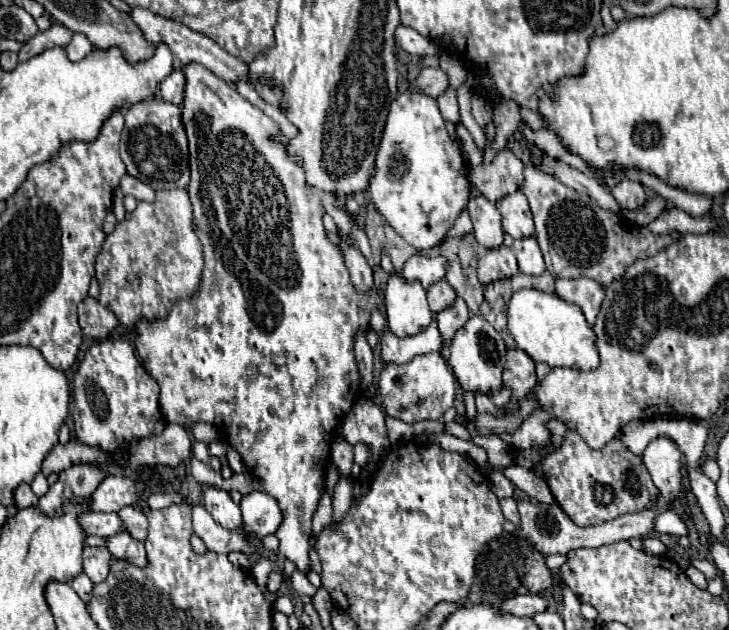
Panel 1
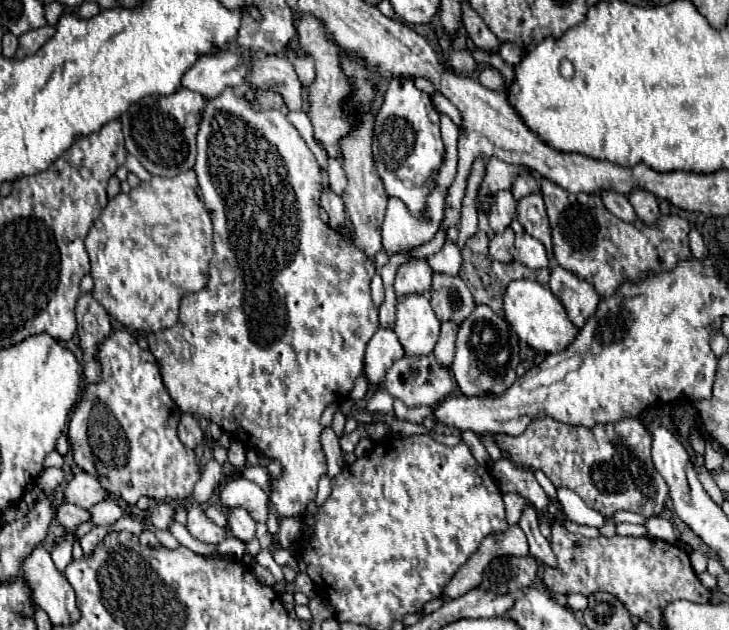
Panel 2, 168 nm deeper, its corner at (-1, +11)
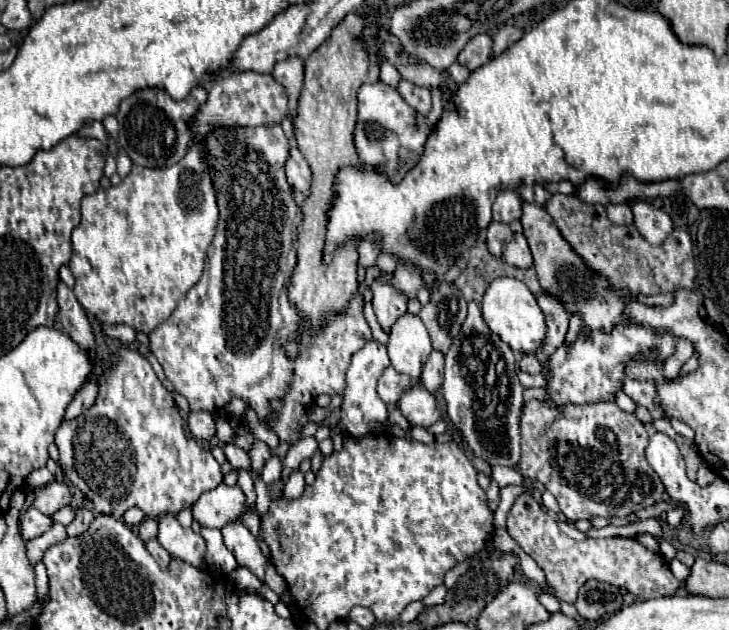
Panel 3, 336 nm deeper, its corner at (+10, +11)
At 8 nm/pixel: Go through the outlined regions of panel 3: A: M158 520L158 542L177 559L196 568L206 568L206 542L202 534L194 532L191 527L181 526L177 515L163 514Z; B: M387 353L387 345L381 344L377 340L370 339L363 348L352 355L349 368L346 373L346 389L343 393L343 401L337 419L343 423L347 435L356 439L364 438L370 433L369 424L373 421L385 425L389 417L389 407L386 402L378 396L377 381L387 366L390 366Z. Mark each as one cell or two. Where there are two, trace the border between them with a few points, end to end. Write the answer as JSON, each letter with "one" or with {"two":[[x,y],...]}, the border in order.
{"A":"one","B":"one"}

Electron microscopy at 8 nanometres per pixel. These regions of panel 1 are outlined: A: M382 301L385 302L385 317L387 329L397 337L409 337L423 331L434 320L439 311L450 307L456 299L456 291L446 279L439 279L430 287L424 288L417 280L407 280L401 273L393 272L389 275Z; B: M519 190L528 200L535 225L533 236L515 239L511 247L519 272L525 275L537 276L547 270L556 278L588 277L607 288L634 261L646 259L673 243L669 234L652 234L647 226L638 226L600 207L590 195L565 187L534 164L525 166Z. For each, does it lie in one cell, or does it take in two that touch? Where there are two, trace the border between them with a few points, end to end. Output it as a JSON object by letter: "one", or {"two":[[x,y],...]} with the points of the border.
{"A":{"two":[[427,288],[426,300],[429,310],[435,315]]},"B":{"two":[[534,236],[541,253],[546,269]]}}

